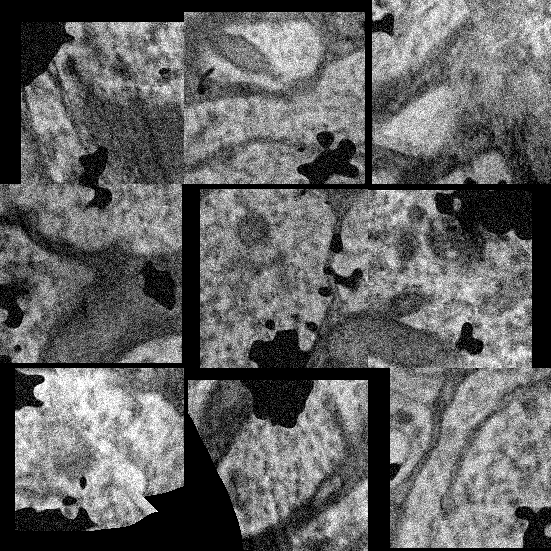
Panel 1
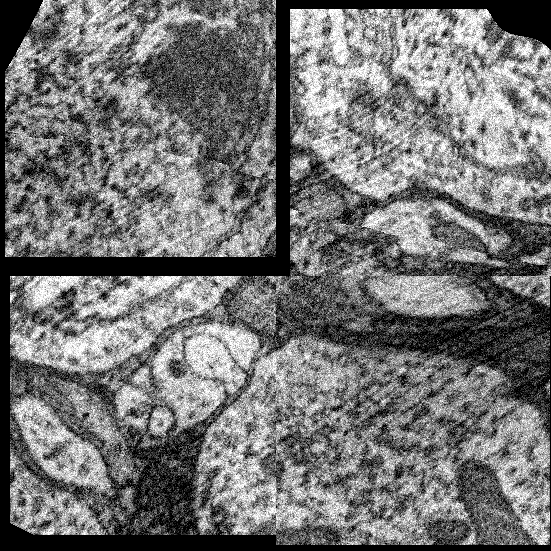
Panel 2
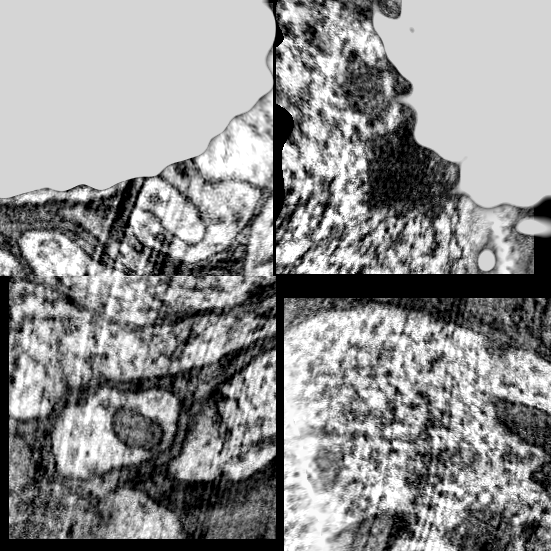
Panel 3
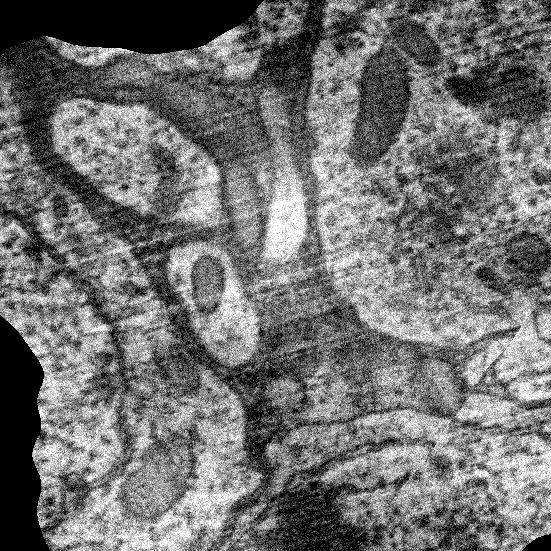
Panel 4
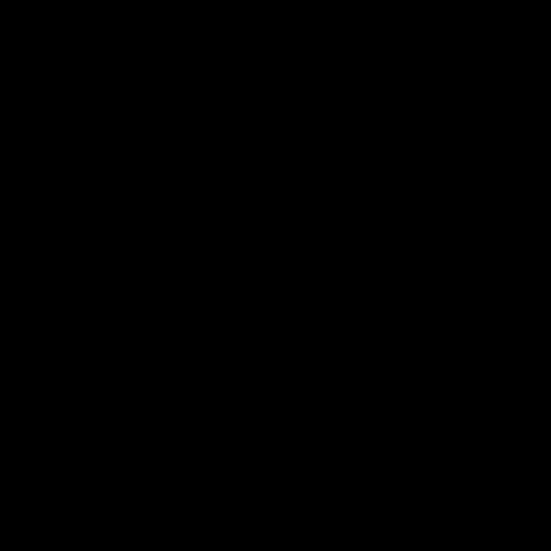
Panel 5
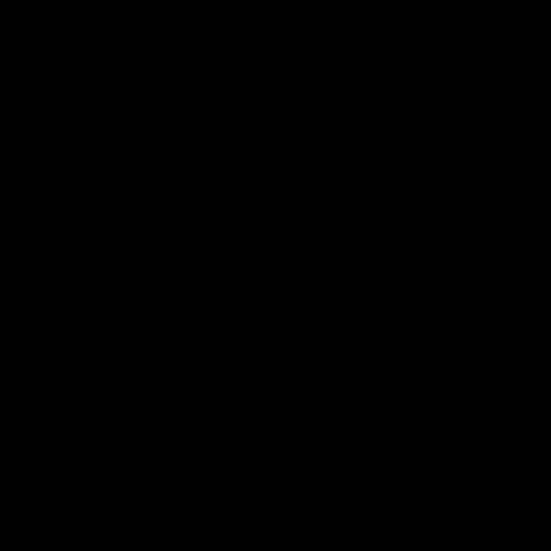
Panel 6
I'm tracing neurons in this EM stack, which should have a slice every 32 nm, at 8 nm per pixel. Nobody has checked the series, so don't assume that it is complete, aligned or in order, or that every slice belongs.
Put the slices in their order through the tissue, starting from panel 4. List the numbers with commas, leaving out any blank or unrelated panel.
4, 3, 1, 2

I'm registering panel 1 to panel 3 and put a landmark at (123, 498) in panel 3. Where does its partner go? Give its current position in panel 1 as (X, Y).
(428, 145)

